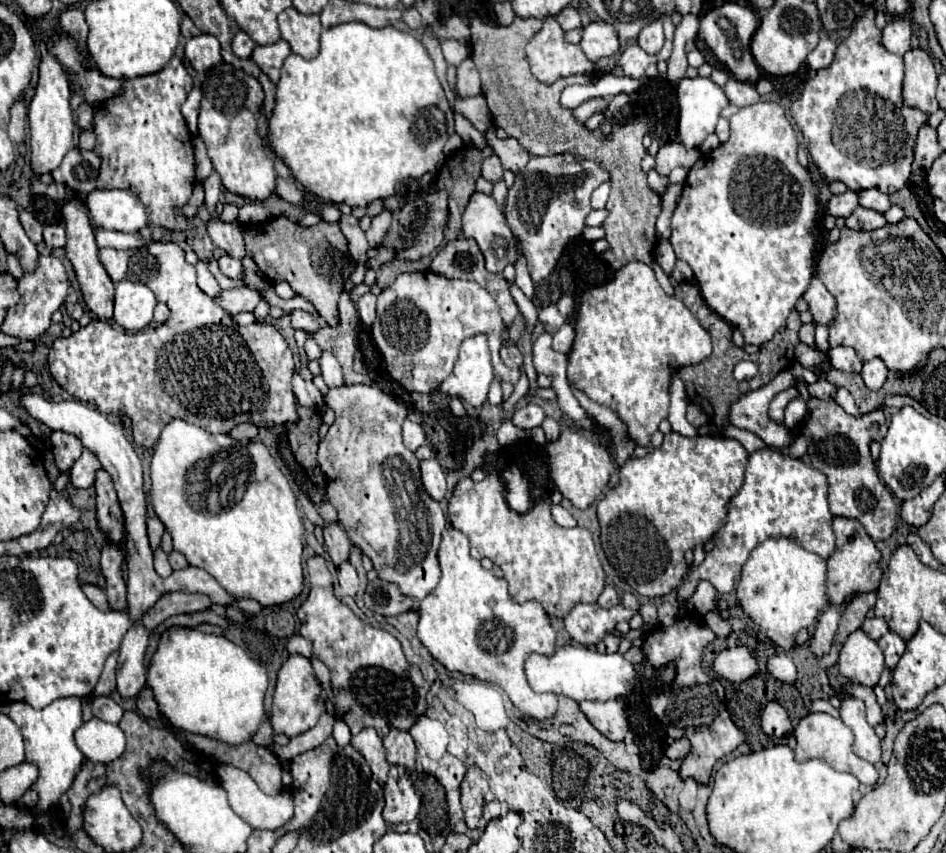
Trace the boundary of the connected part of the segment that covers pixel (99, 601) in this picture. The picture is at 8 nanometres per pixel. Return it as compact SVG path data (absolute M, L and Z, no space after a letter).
M82 584L82 592L86 592L86 598L98 608L98 610L108 610L108 600L106 592L94 584Z

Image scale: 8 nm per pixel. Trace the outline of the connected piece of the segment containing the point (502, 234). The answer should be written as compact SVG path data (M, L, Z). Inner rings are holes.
M476 192L470 198L470 202L462 214L462 234L464 234L464 238L474 238L478 242L478 246L484 254L488 272L502 272L506 264L516 262L516 238L506 224L504 212L498 208L498 204L494 202L492 196Z

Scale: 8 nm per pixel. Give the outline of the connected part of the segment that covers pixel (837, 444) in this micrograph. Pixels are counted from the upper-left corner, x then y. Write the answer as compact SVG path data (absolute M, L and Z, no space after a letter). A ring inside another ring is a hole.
M810 398L808 402L810 418L804 426L804 434L812 436L812 444L808 446L808 456L812 466L818 466L828 478L828 500L830 512L834 516L856 518L868 532L872 540L886 540L896 530L898 506L892 498L892 492L880 482L874 460L870 456L870 440L876 436L884 436L878 426L886 426L886 416L882 410L874 410L860 418L846 414L834 400L818 400Z

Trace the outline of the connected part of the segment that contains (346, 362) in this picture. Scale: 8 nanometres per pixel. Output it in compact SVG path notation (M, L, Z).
M344 288L340 302L338 302L338 310L340 310L340 324L338 326L328 326L324 324L316 334L312 334L312 338L316 340L316 344L322 350L332 352L344 372L344 384L366 384L370 386L372 380L368 374L360 374L354 372L352 362L354 362L354 352L358 350L358 310L356 310L356 302L350 296L350 290Z

